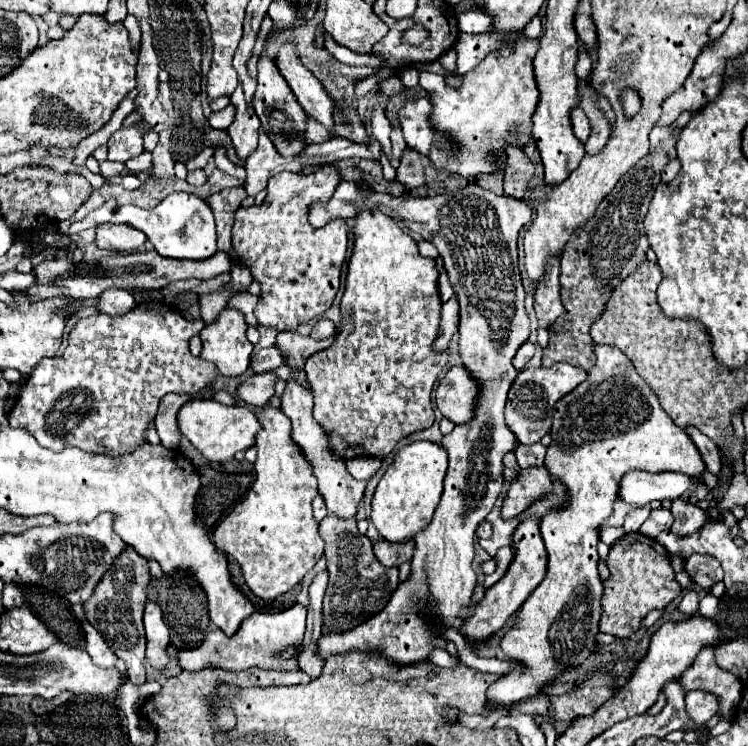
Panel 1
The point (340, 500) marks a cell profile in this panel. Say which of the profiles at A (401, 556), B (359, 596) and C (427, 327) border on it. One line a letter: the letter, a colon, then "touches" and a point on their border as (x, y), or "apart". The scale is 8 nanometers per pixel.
A: apart
B: touches (340, 517)
C: touches (323, 429)

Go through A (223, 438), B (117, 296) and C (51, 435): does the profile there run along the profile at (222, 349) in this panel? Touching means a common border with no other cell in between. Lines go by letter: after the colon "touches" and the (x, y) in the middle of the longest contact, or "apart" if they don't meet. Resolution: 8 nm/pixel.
A: apart
B: apart
C: touches (210, 362)

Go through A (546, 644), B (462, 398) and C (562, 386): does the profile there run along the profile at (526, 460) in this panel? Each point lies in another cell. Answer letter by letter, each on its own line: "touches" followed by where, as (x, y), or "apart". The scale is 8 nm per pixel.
A: touches (545, 456)
B: apart
C: touches (529, 444)

